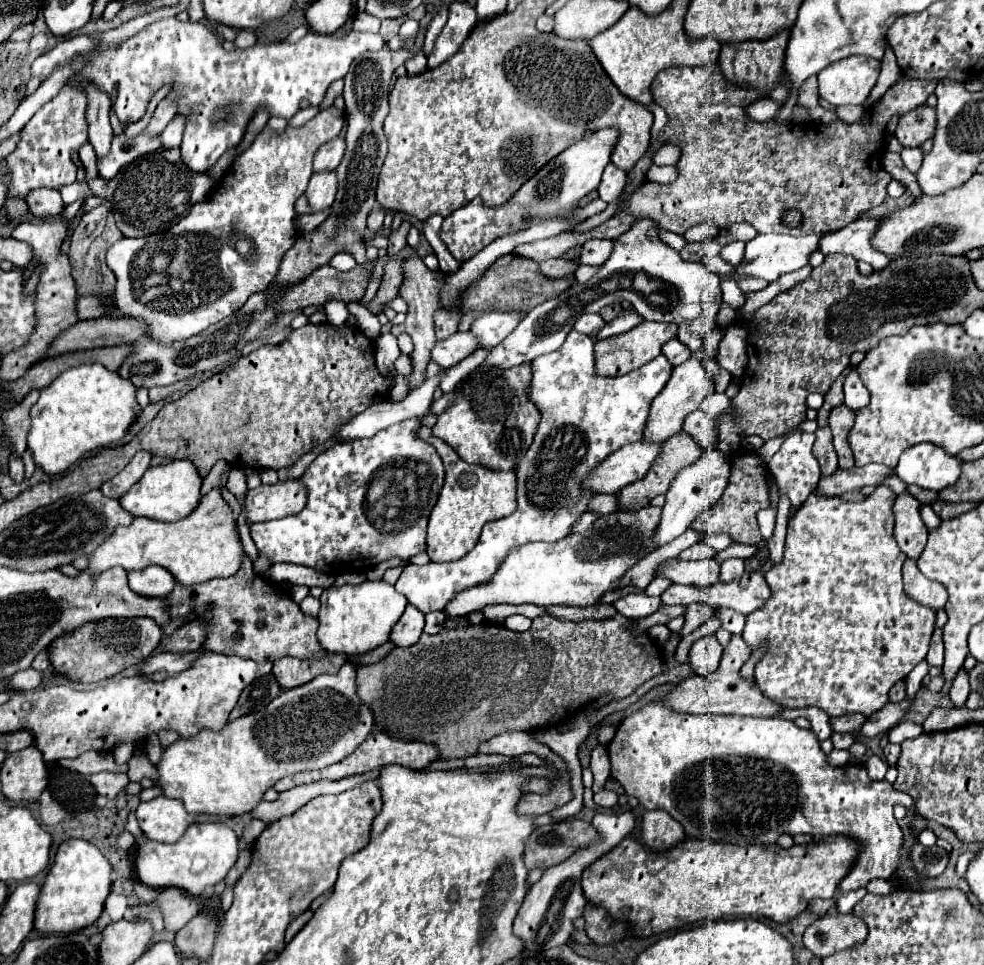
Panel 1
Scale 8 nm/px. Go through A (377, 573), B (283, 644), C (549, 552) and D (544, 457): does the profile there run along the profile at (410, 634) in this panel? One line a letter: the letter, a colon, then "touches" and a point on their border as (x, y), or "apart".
A: apart
B: apart
C: apart
D: touches (416, 608)

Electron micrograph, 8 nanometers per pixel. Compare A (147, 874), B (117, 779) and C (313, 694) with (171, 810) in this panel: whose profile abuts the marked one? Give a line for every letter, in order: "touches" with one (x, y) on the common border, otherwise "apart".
A: touches (171, 842)
B: apart
C: touches (182, 803)

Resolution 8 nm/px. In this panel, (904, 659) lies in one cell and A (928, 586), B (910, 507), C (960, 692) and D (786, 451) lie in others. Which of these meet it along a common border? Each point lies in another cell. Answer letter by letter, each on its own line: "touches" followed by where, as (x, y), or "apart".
A: touches (907, 594)
B: touches (893, 528)
C: apart
D: touches (800, 506)

